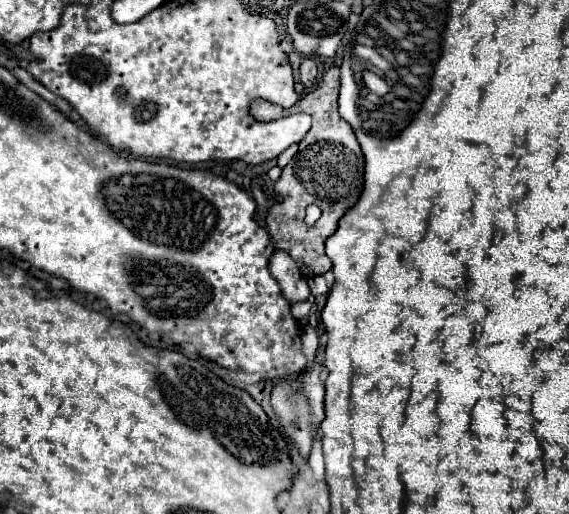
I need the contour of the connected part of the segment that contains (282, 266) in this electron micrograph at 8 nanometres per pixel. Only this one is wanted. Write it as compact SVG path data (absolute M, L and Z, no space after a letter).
M277 250L271 256L271 264L269 270L273 274L273 278L277 278L283 296L287 298L289 304L295 302L305 302L309 298L309 286L307 280L303 278L303 274L299 272L297 264L291 260L291 256L287 256L287 252Z

